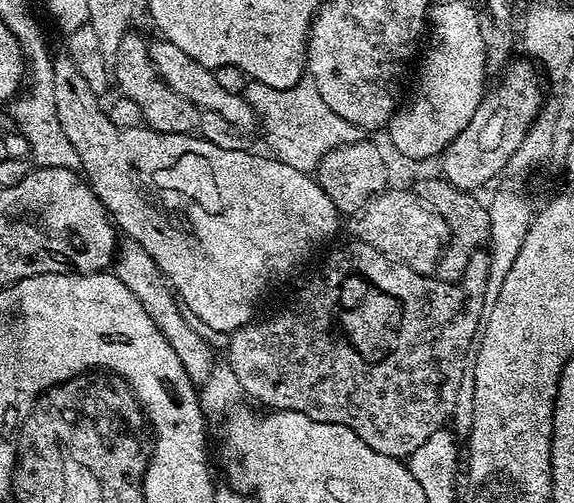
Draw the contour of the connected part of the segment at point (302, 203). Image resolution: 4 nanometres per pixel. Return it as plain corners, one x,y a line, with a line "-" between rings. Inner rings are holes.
65,53
56,54
53,58
53,106
57,108
57,121
61,121
61,130
65,132
67,140
73,144
73,149
77,149
77,157
81,157
82,174
93,189
95,196
105,205
116,228
126,238
137,241
141,245
141,249
145,249
145,253
149,253
149,257
153,257
153,261
157,261
161,273
171,284
176,296
181,300
182,306
196,320
199,318
198,322
208,332
211,330
230,333
239,327
247,326
256,318
255,306
262,301
263,294
270,289
271,283
277,282
282,275
289,274
314,247
321,246
338,229
341,212
333,205
333,201
329,201
325,189
321,189
319,182
312,178
308,172
293,169
293,165
285,165
279,159
268,157
266,154
264,154
265,156
251,155
250,150
217,149
217,145
209,145
209,141
205,141
195,133
170,135
169,133
152,131
146,125
121,129
117,125
113,125
113,121
109,121
104,104
99,103
102,103
100,96
95,95
93,89
89,89
89,85
85,85
85,77
81,77
77,65
73,65
73,57
69,57

